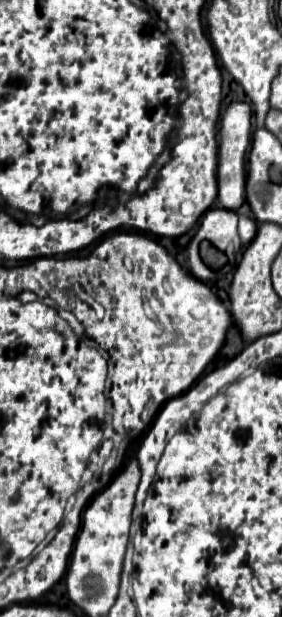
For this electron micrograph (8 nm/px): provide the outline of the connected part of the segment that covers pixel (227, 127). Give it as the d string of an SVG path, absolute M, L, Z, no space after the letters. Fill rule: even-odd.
M230 102L218 122L218 202L222 208L238 210L244 202L246 184L246 150L250 146L250 118L252 108L248 102Z

